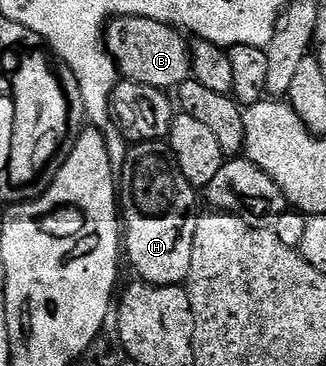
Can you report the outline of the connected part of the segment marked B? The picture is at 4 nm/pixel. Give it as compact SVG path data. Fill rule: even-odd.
M117 16L108 21L104 34L104 45L114 58L116 71L125 80L142 82L142 86L154 86L165 90L179 89L192 76L192 49L189 41L184 41L185 33L177 30L171 24L164 24L154 18L145 16Z

